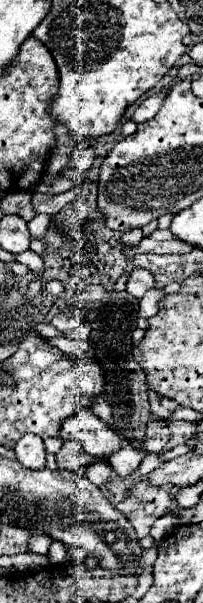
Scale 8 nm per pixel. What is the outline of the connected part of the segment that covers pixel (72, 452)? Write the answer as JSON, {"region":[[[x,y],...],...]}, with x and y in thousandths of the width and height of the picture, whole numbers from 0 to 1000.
{"region":[[[310,733],[300,746],[271,753],[281,760],[281,776],[330,776],[360,783],[389,783],[399,789],[419,789],[419,776],[448,773],[468,763],[488,760],[448,760],[409,750],[409,743],[389,743],[389,736],[369,733]]]}

